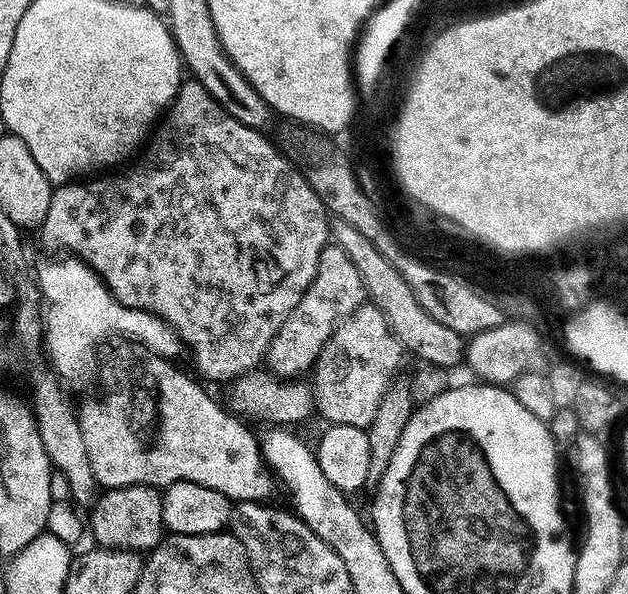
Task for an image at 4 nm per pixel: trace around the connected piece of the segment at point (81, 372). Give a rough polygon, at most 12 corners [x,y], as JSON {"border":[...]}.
{"border":[[72,255],[36,266],[44,352],[66,386],[94,384],[99,346],[183,349]]}

